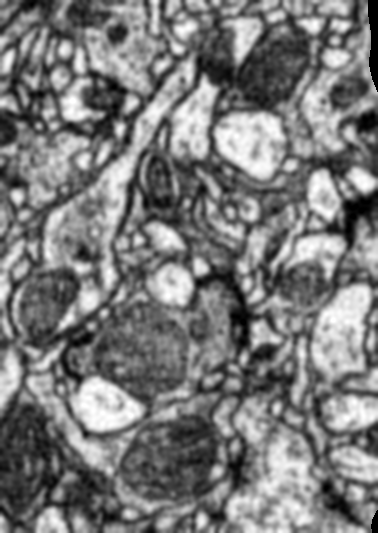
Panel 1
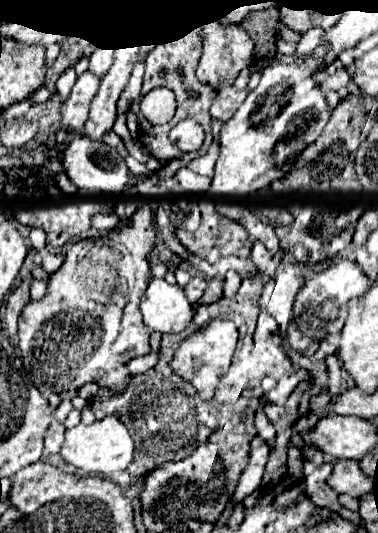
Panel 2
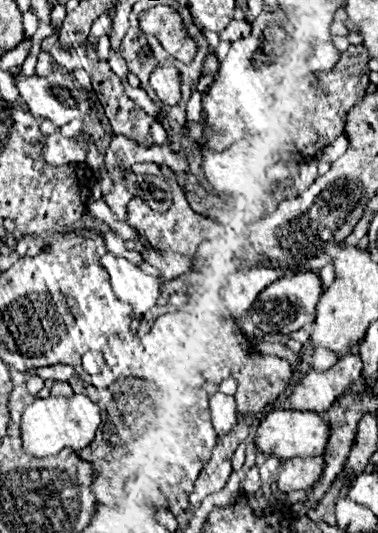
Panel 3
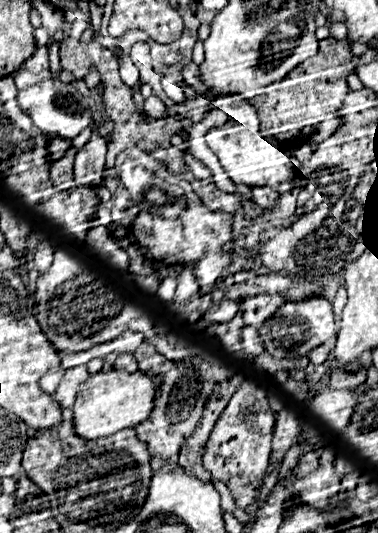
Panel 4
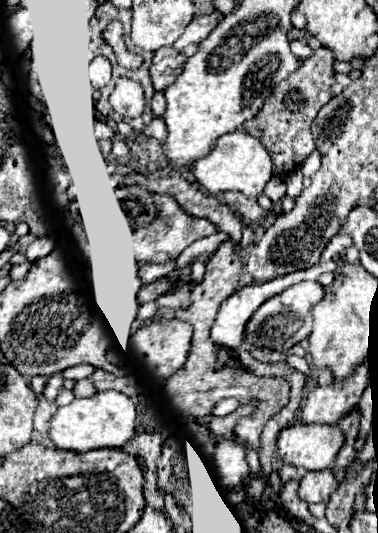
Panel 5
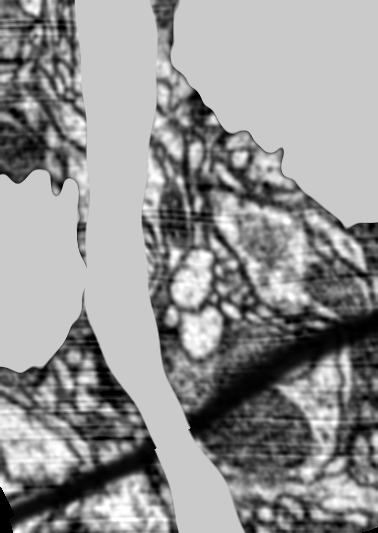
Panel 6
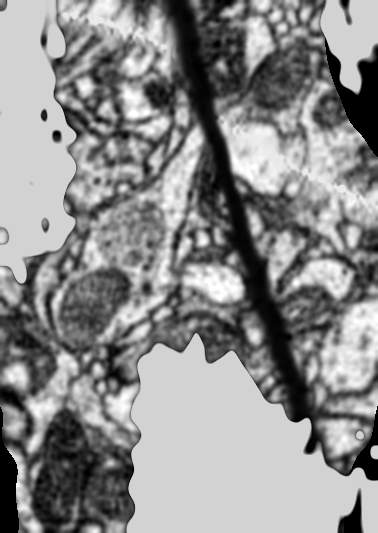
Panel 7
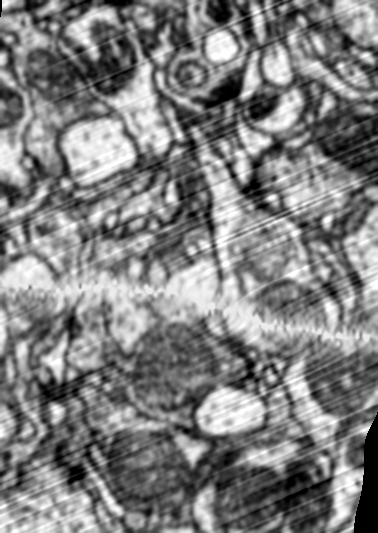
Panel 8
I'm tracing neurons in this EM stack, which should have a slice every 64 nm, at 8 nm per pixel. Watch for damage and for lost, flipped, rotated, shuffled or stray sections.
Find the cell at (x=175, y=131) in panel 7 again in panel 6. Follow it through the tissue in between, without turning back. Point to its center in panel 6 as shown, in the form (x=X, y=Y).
(x=226, y=177)

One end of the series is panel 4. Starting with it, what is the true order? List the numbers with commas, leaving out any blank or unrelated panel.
4, 3, 5, 2, 8, 7, 1, 6

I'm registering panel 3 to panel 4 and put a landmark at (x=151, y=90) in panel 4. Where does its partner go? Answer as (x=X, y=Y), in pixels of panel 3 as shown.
(x=138, y=84)

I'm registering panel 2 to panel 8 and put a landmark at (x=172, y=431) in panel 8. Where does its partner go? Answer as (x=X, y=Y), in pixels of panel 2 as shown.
(x=160, y=470)

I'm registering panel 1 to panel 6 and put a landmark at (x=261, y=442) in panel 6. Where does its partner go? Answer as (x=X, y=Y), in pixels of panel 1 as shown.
(x=173, y=470)

